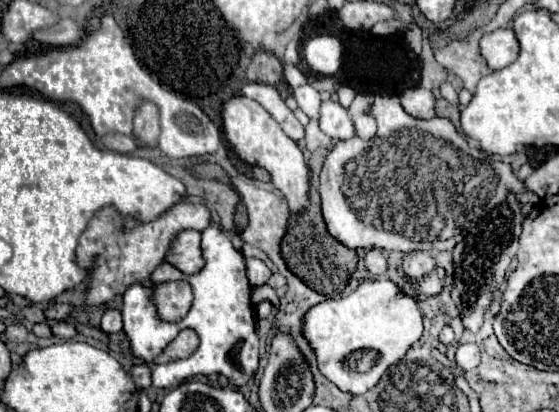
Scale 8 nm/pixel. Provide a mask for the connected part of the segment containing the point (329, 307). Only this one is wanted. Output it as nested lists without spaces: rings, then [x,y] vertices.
[[[364,281],[346,297],[330,297],[314,305],[304,319],[304,335],[310,341],[320,371],[342,391],[362,395],[422,337],[424,321],[418,301],[402,291],[396,281]]]

